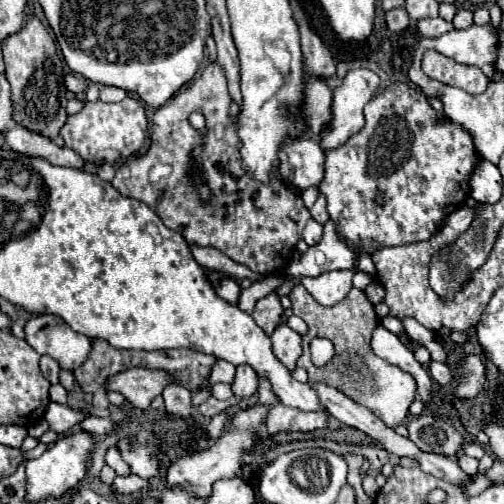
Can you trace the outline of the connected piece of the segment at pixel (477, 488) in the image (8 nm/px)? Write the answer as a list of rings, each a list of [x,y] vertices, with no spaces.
[[[477,475],[477,477],[475,477],[475,483],[469,485],[469,487],[465,489],[465,493],[467,493],[467,495],[479,495],[479,493],[483,493],[489,485],[491,485],[491,481],[489,481],[485,475]]]

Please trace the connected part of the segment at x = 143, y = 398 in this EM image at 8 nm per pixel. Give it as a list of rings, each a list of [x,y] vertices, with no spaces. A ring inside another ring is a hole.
[[[125,369],[109,377],[109,381],[105,383],[105,391],[119,391],[135,409],[145,411],[169,383],[173,383],[173,379],[165,371]]]

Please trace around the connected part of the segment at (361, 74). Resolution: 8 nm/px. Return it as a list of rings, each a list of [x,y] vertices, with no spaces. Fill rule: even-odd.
[[[369,69],[349,71],[347,77],[337,85],[337,89],[333,89],[331,119],[329,119],[329,125],[325,125],[325,129],[321,131],[321,137],[319,137],[319,145],[321,145],[323,151],[341,147],[351,135],[355,135],[357,131],[363,129],[363,125],[365,125],[363,107],[373,99],[377,89],[379,89],[379,77],[373,71],[369,71]]]

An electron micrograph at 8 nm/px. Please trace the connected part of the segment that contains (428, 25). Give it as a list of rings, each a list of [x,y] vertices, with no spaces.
[[[441,17],[421,19],[421,21],[417,21],[417,31],[419,31],[423,37],[435,39],[435,37],[441,37],[443,33],[447,33],[447,31],[453,31],[453,25],[447,23],[447,21],[443,21]]]

